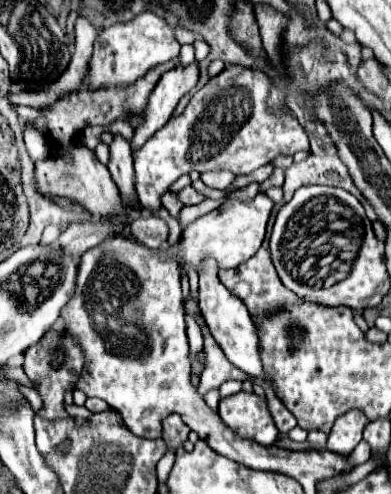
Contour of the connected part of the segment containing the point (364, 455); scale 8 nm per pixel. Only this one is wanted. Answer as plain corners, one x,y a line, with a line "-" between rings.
361,442
361,444
355,448
355,452
349,456
349,460
347,460
347,462
351,462
351,466
355,468
355,466
359,466
359,464
367,462
369,458
371,458
371,450
369,450
369,446
367,446
365,442

